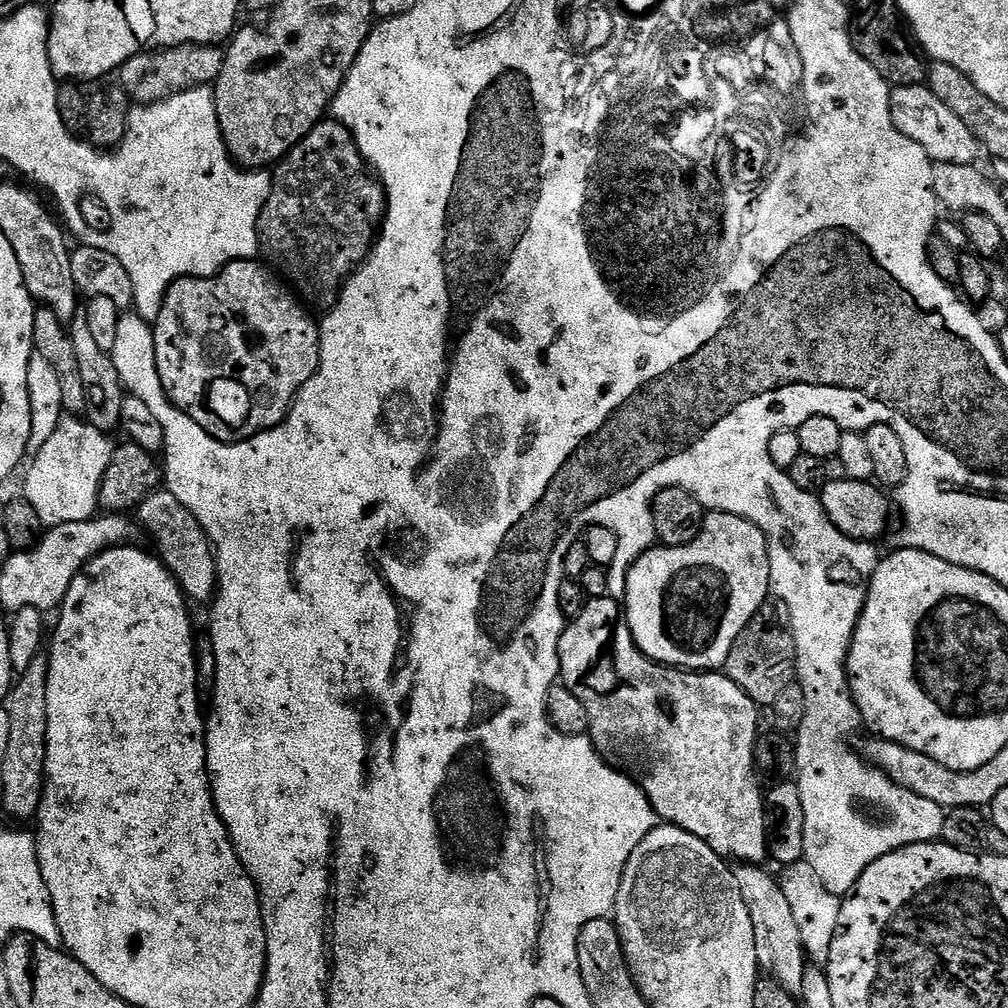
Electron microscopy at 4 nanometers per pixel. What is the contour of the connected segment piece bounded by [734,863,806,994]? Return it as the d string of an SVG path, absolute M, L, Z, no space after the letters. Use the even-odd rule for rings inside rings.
M737 863L734 868L738 890L742 890L746 910L750 910L750 922L754 922L756 962L765 977L776 980L787 992L800 994L806 967L802 934L798 934L798 925L794 922L786 894L782 894L779 879L771 876L766 869L759 864L742 863Z

